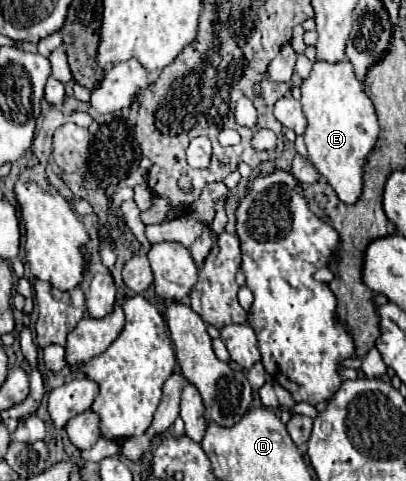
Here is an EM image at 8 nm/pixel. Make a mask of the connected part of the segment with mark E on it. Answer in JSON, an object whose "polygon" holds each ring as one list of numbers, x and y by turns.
{"polygon":[[316,61,310,77,302,83,300,103,308,119,304,141,314,167,336,191,342,203,358,203,364,189,368,155,378,141,380,125,372,101,364,95,364,85,356,79,352,65,348,61,334,65]]}

